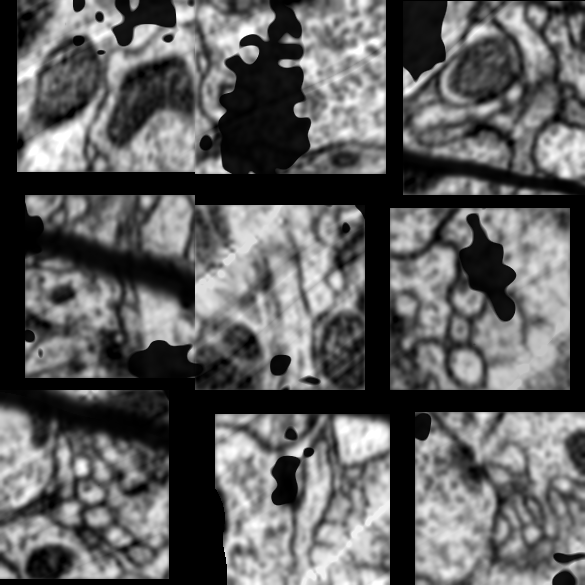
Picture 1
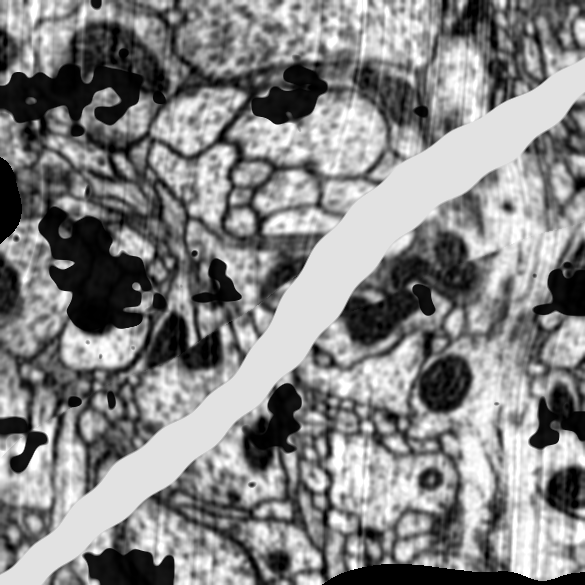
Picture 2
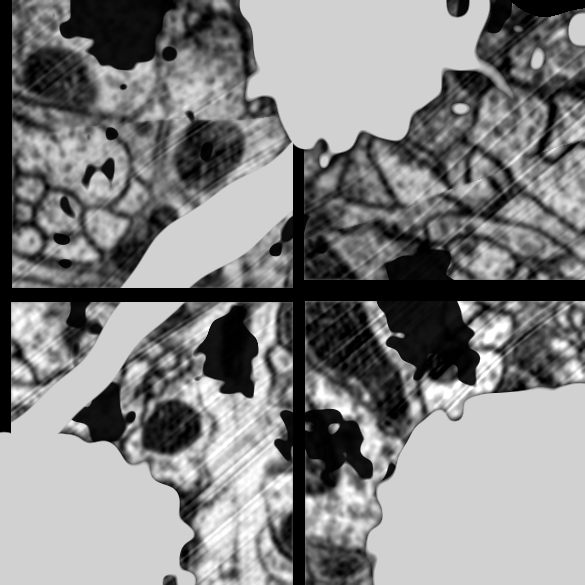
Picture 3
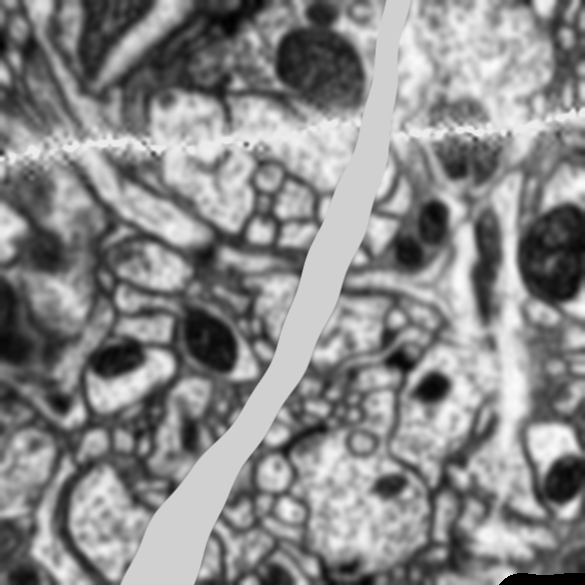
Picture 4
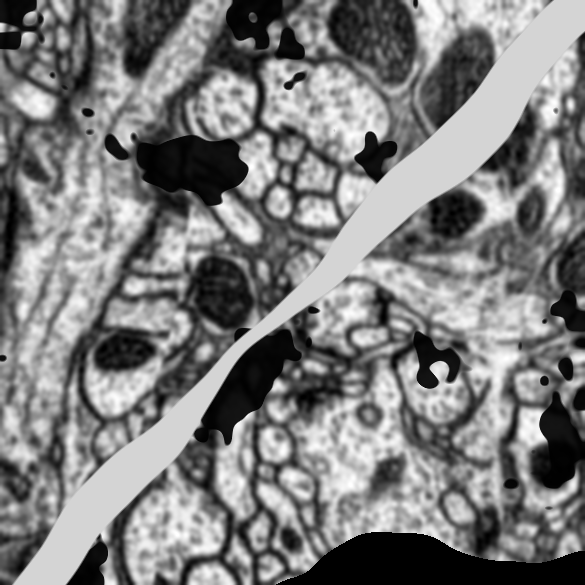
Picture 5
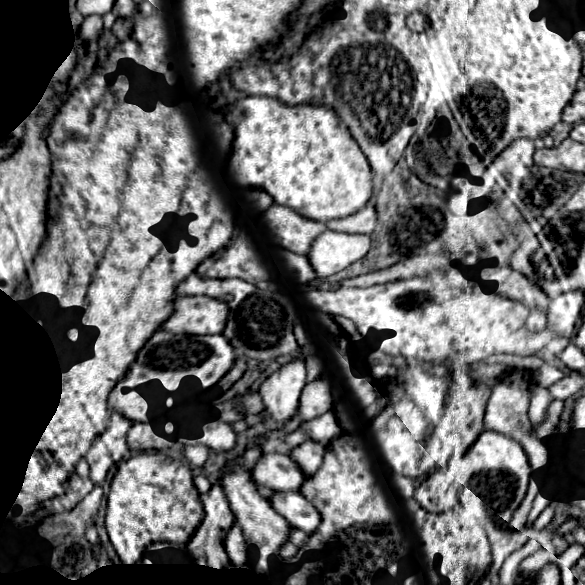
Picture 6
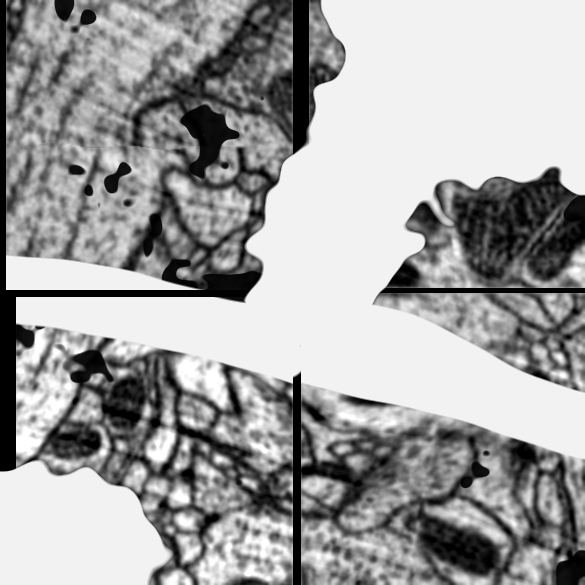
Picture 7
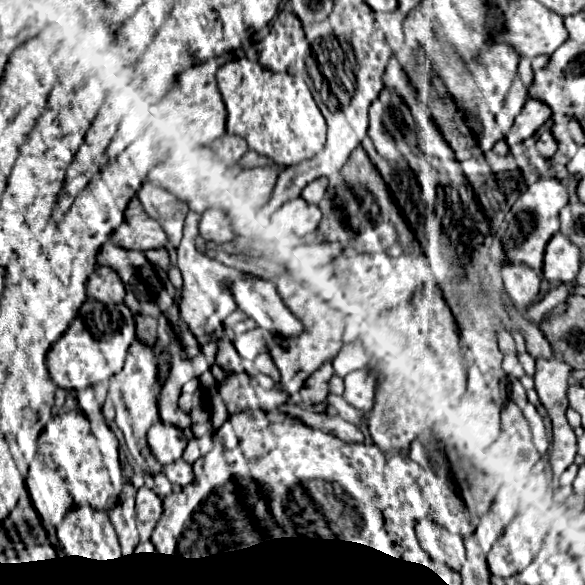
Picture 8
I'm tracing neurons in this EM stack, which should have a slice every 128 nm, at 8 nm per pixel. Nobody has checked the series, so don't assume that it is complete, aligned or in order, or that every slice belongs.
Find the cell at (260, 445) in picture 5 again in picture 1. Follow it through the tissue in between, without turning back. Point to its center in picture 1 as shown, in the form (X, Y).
(90, 493)

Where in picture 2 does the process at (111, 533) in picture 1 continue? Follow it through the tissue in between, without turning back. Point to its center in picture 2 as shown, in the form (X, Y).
(341, 522)

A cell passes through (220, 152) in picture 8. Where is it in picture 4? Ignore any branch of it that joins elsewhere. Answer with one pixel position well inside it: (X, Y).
(269, 179)

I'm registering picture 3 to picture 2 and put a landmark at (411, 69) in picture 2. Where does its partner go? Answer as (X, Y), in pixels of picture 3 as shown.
(123, 105)

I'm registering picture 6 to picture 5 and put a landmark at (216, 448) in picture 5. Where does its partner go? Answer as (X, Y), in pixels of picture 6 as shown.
(221, 460)

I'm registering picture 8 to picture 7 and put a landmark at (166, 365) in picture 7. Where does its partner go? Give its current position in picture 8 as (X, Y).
(202, 266)

